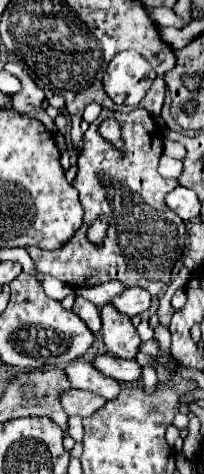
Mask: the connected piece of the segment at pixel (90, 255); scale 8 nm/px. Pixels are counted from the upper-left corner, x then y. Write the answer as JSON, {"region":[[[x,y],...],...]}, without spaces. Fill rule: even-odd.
{"region":[[[136,108],[130,114],[110,110],[100,112],[84,134],[78,174],[72,182],[80,194],[84,224],[74,232],[68,244],[60,246],[60,250],[46,252],[36,246],[26,248],[40,274],[58,278],[72,288],[120,280],[126,288],[138,286],[148,288],[152,296],[160,294],[160,290],[172,280],[172,268],[186,252],[186,224],[166,206],[164,200],[164,196],[180,182],[166,180],[158,174],[158,162],[164,148],[156,148],[154,144],[160,140],[162,130],[144,108]],[[108,118],[114,118],[122,128],[124,152],[116,150],[100,136],[100,124]],[[100,214],[108,216],[110,226],[104,244],[96,248],[86,240],[86,230]]]}

